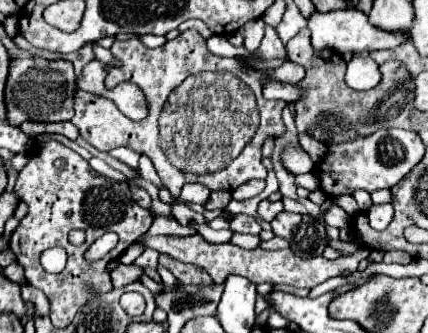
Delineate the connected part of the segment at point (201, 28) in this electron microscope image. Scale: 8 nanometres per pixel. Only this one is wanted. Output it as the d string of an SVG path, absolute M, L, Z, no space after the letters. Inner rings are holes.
M199 19L186 20L178 27L180 32L183 32L190 28L196 29L205 39L210 37L210 30L207 28L205 23Z

